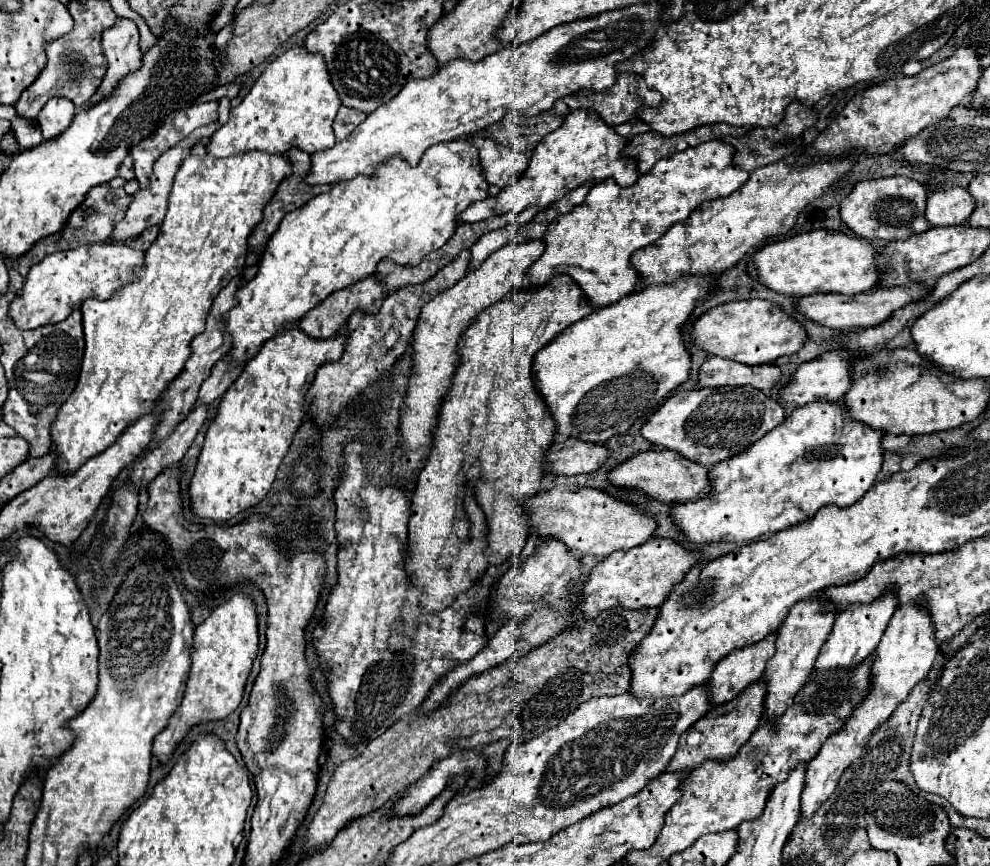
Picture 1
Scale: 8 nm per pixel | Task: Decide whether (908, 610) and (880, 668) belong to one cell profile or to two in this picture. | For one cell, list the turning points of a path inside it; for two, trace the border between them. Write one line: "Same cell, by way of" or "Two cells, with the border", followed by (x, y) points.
Same cell, by way of (903, 647)

